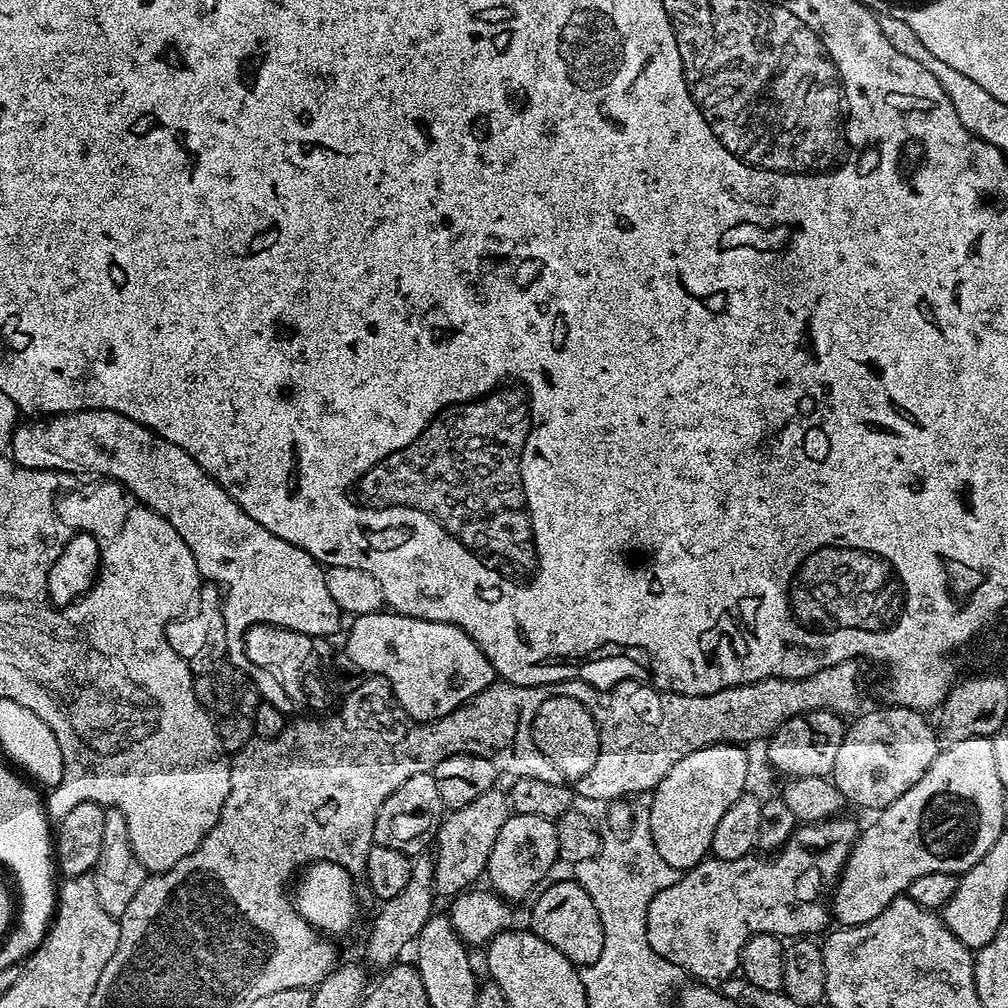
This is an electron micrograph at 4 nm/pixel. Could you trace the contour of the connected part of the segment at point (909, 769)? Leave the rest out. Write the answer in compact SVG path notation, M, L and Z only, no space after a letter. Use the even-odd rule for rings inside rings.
M883 707L865 716L857 715L857 720L847 725L842 746L838 746L838 754L834 757L830 779L849 805L857 804L860 808L873 810L890 806L890 802L902 798L902 794L906 794L906 790L910 790L910 786L914 786L914 782L930 770L934 758L942 750L942 744L936 741L936 732L928 725L929 717L925 713L914 708Z

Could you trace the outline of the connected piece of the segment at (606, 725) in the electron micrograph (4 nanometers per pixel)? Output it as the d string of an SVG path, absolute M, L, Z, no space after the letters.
M847 660L834 666L828 666L801 680L786 680L771 676L758 682L739 684L733 688L723 688L709 696L683 696L680 692L661 692L647 682L621 680L607 690L601 690L589 684L584 688L584 704L596 712L600 720L600 740L604 740L604 752L600 752L600 764L595 764L596 772L584 777L584 784L575 794L581 801L631 798L635 792L651 793L670 774L674 762L694 754L694 750L709 748L711 744L734 744L748 746L751 740L767 741L779 732L780 727L795 716L807 717L808 712L855 713L860 704L860 668L856 660Z

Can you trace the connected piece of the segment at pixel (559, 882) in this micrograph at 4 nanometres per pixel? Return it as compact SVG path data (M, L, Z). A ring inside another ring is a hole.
M557 879L548 889L539 889L532 902L530 928L538 938L550 942L550 946L554 946L554 950L561 952L571 964L585 966L594 963L602 951L602 922L590 894L576 879Z

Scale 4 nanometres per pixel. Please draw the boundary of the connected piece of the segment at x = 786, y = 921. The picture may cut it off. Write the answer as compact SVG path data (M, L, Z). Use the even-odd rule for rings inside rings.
M825 818L819 824L804 824L797 827L793 834L788 837L787 843L783 845L768 861L759 860L756 854L749 854L738 858L737 860L717 860L715 858L705 858L699 864L694 865L692 868L687 869L674 882L672 886L667 886L662 889L657 896L649 902L649 909L646 910L646 938L649 940L651 948L651 955L659 958L661 961L667 962L673 969L679 970L681 968L684 972L689 972L692 978L700 982L723 982L729 978L737 975L740 968L740 958L743 954L744 943L748 941L751 936L756 936L759 932L774 935L777 938L808 938L814 933L823 933L829 927L828 920L830 921L830 908L826 903L826 892L824 896L824 883L828 879L831 881L833 878L839 877L840 873L844 870L844 863L848 861L848 856L852 853L852 846L856 842L858 835L858 827L852 820L844 820L845 818Z

